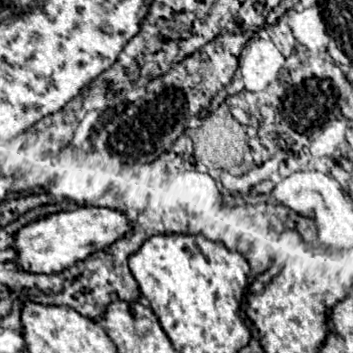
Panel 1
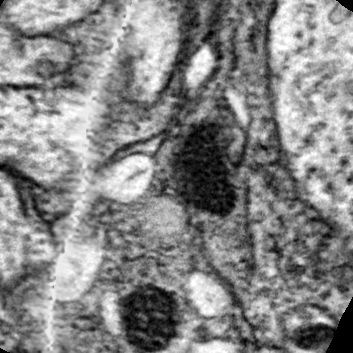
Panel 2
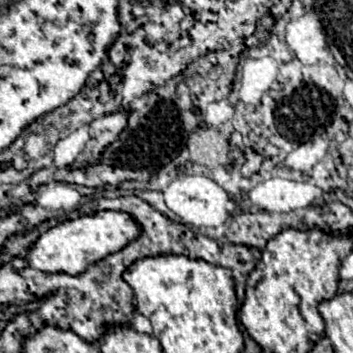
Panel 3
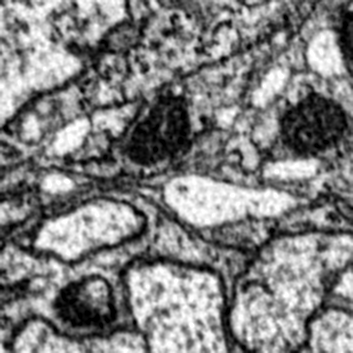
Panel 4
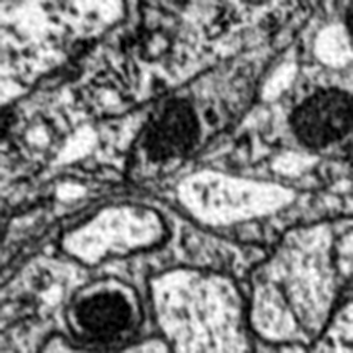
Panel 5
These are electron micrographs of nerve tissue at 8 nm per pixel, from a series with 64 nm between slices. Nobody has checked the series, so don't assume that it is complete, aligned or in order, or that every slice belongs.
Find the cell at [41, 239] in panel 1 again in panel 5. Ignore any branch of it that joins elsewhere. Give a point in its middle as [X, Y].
[116, 230]

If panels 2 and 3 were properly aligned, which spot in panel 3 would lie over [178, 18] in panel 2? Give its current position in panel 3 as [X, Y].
[29, 238]

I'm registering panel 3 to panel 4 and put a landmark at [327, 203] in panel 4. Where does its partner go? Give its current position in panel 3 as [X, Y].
[330, 192]

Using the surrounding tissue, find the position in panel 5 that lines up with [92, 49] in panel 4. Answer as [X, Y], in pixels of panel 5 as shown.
[97, 52]

